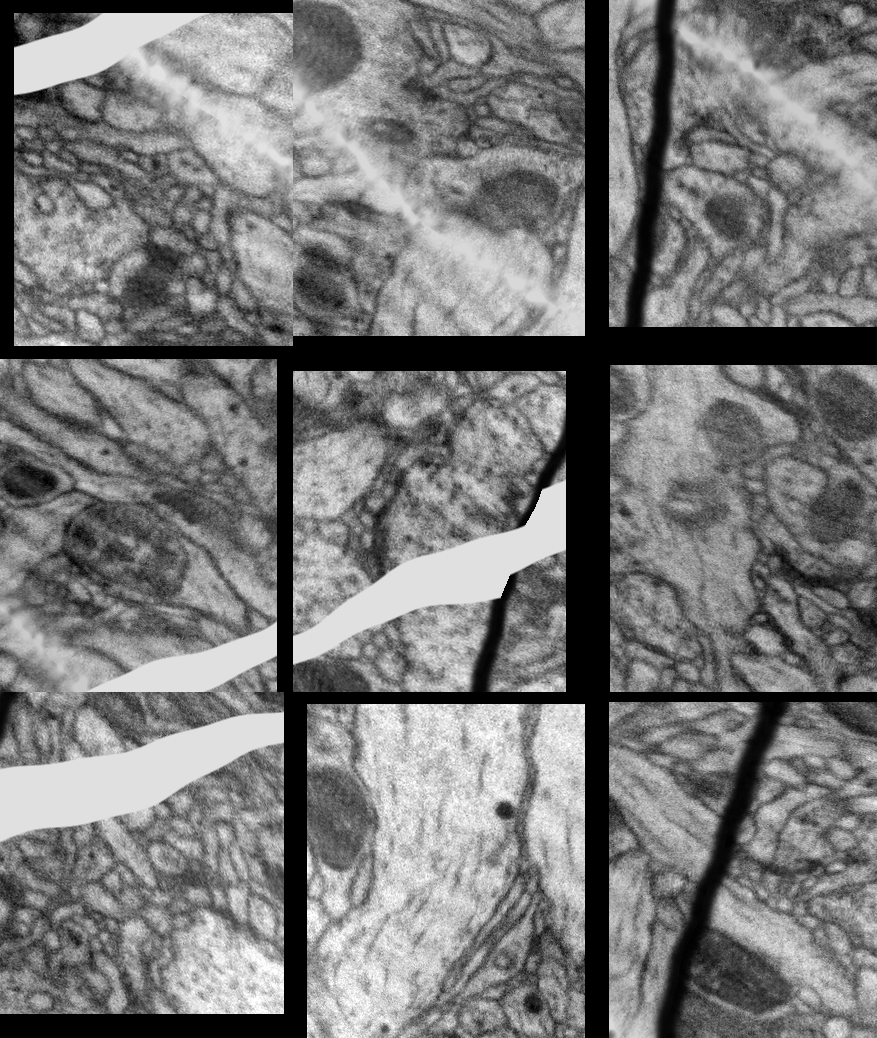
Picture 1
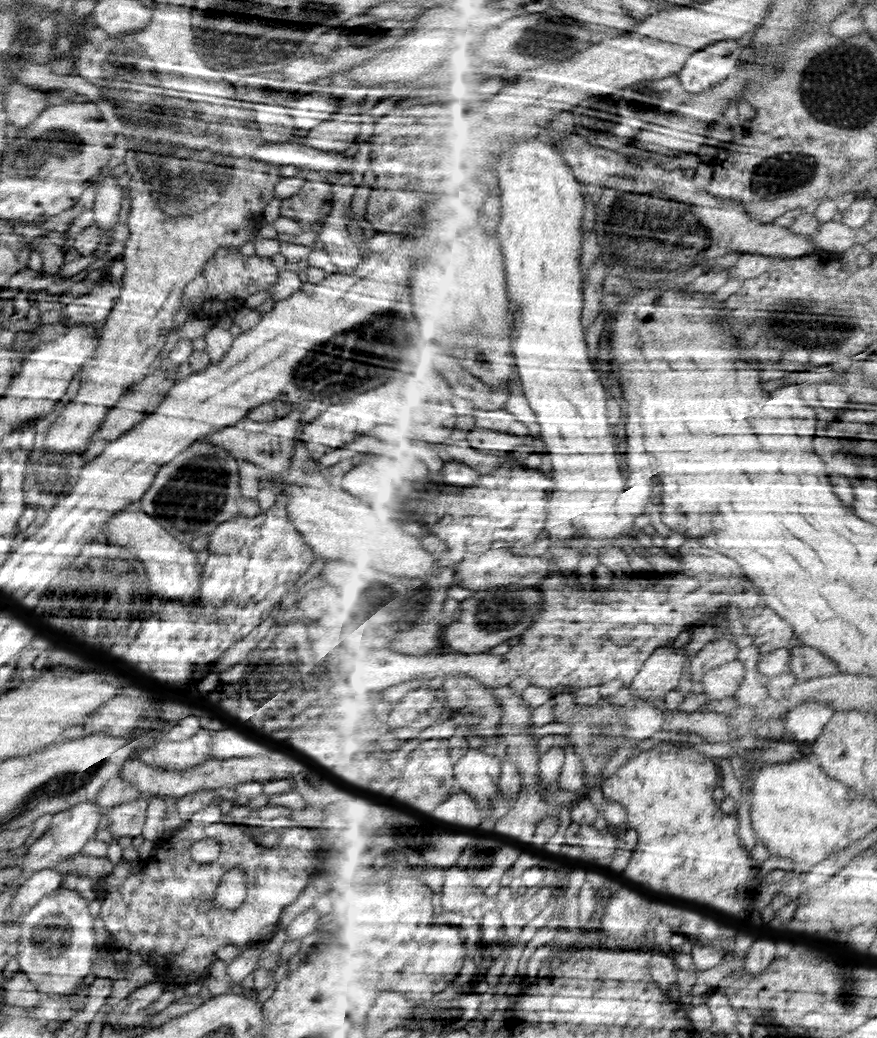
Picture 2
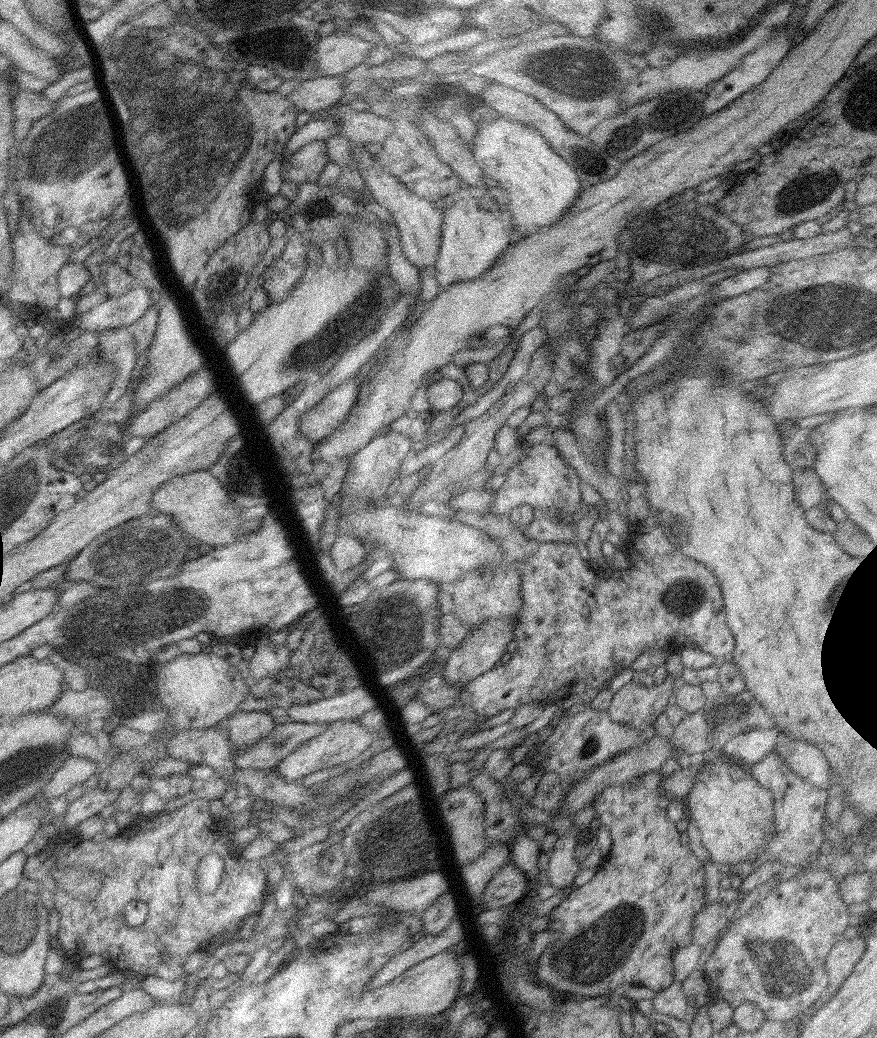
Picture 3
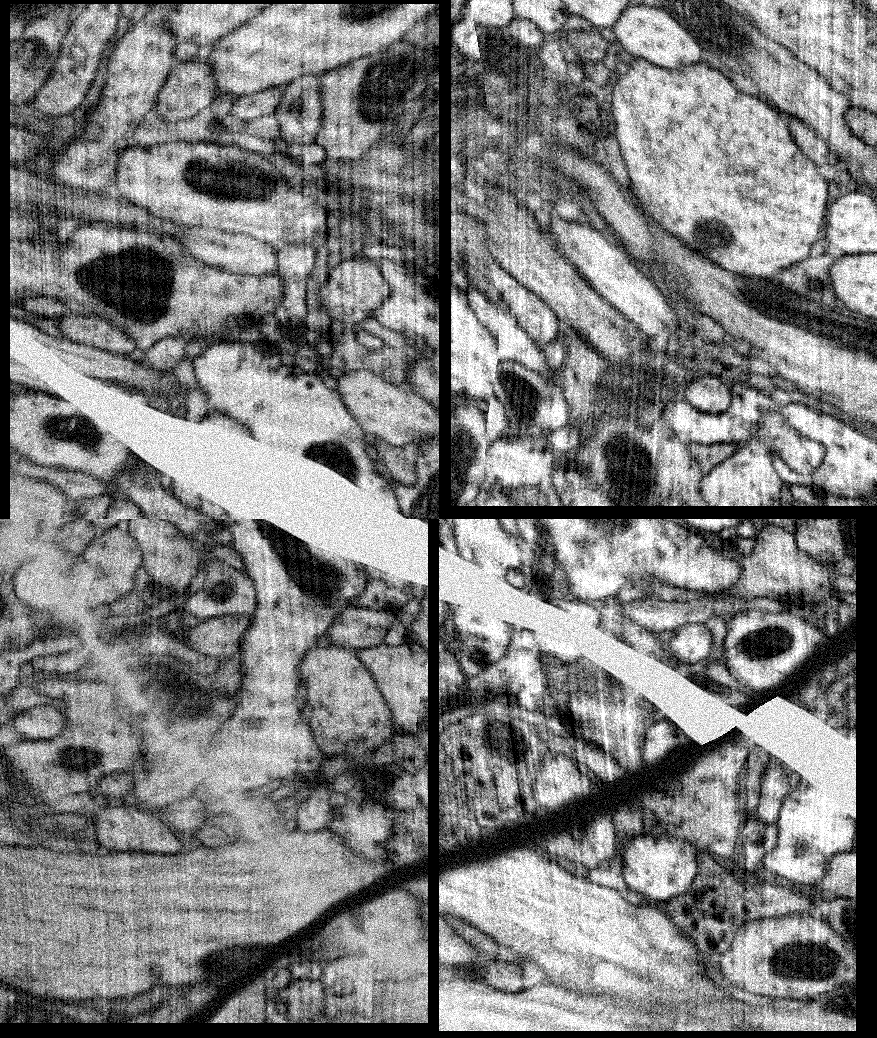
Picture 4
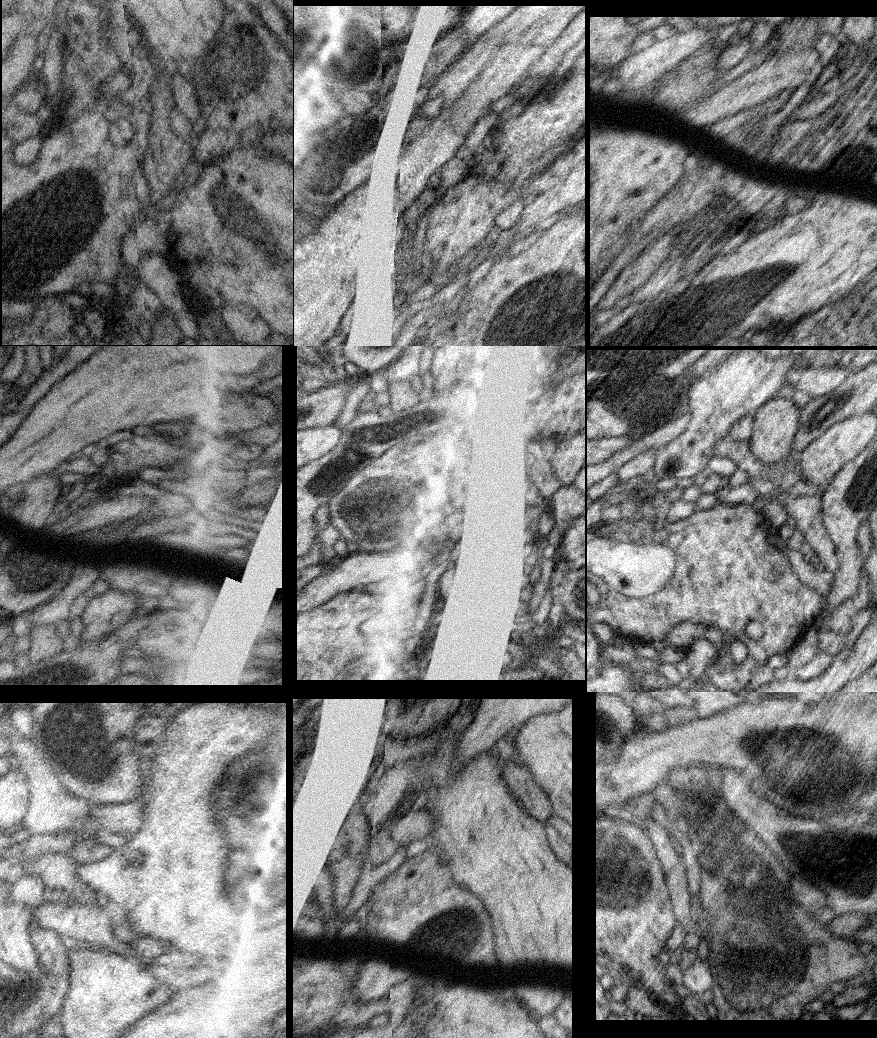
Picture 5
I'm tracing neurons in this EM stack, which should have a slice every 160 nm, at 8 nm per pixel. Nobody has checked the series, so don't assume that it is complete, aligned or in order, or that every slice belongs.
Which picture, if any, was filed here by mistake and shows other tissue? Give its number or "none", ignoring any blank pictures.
4

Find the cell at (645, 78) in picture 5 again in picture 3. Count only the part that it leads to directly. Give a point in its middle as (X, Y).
(112, 314)

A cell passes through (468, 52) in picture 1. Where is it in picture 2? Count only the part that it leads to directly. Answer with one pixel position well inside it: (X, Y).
(703, 71)

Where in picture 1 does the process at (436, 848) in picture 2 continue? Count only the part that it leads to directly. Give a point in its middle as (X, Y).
(122, 844)

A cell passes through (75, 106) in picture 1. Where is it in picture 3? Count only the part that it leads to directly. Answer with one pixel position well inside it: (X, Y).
(291, 735)

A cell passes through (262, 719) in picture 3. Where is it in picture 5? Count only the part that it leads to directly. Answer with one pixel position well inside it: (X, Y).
(775, 427)

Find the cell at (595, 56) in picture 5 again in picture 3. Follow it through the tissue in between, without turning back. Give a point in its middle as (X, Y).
(36, 263)

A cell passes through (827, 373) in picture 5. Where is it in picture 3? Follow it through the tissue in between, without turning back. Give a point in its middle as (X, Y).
(350, 706)

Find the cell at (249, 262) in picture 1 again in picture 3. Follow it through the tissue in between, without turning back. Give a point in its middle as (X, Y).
(14, 942)

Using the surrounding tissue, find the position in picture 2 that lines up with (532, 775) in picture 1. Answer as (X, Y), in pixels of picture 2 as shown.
(621, 468)

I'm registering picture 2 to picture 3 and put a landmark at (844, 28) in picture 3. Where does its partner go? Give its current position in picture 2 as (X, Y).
(807, 15)

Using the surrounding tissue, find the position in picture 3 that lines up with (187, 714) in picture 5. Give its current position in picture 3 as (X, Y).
(519, 6)

